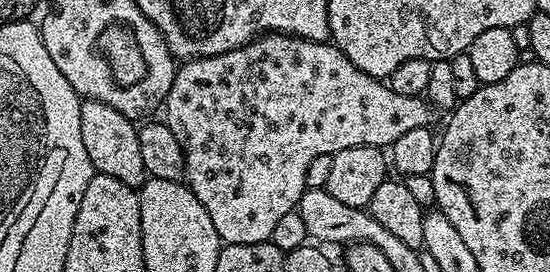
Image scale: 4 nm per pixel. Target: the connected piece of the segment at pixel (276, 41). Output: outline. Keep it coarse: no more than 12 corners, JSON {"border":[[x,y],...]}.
{"border":[[330,41],[176,69],[167,127],[223,244],[268,241],[317,156],[431,126]]}

